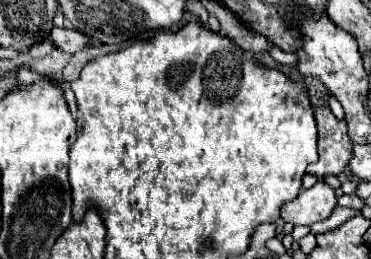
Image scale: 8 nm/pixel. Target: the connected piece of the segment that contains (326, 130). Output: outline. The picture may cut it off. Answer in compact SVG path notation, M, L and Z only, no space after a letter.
M314 107L314 117L318 123L320 159L308 165L308 173L316 177L338 175L352 159L352 147L354 147L354 143L346 133L346 121L336 119L330 107Z

